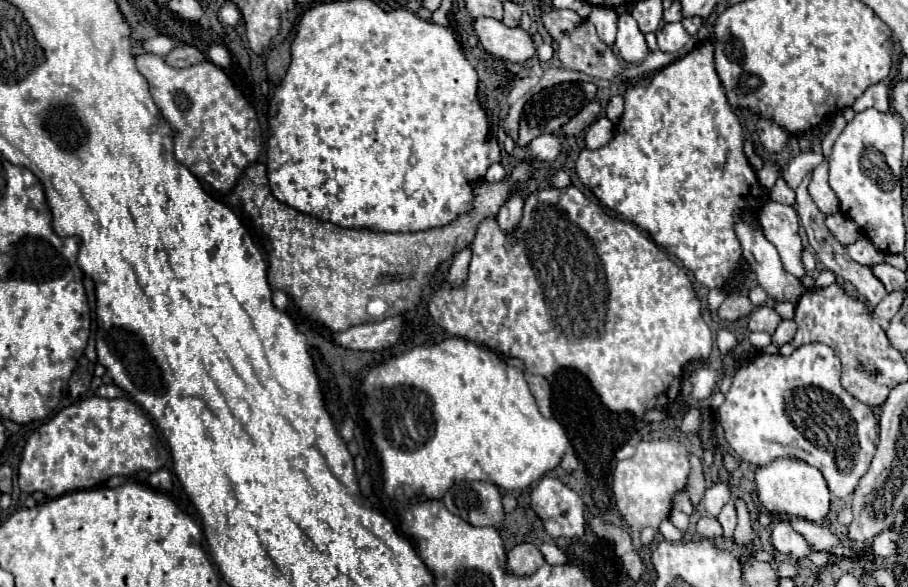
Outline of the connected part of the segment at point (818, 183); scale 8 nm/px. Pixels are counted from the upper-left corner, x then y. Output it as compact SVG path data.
M826 160L818 168L812 170L812 180L808 184L808 192L810 192L810 198L814 200L814 204L818 206L818 210L822 214L836 214L838 212L840 202L828 184Z

